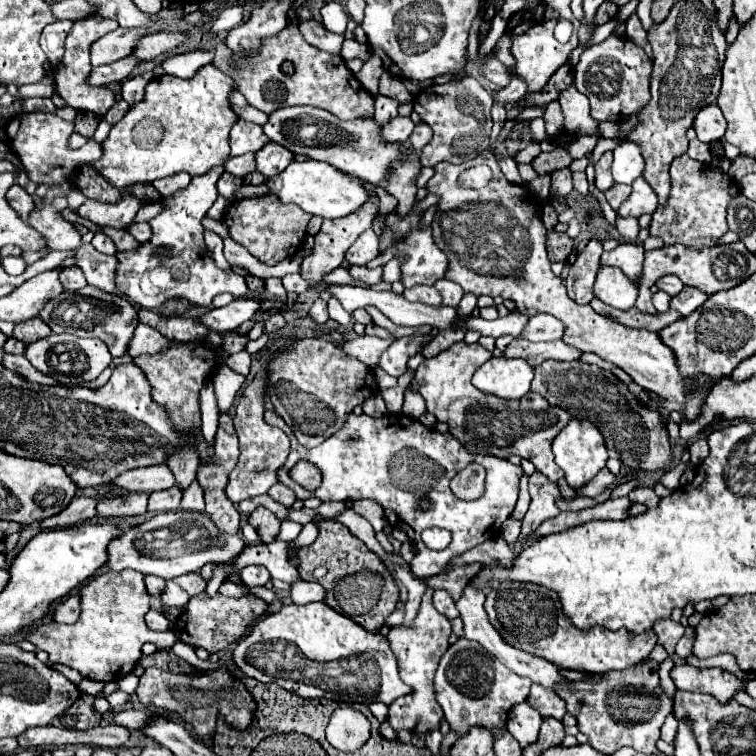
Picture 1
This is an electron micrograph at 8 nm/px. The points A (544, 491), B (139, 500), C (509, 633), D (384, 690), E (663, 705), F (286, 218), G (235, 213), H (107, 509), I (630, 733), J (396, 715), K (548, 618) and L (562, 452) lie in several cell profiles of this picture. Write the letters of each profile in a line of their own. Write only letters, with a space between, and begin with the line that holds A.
A
B H
C K
D
E I
F G
J
L

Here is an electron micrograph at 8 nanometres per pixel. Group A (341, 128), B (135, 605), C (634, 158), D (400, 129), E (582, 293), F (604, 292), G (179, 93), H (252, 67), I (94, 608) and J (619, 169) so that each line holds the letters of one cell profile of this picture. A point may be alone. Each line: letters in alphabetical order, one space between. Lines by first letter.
A
B I
C J
D
E
F
G
H

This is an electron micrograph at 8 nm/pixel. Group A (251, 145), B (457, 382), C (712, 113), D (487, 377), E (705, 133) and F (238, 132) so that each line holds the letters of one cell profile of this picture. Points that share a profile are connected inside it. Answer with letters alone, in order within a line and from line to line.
A F
B
C E
D

